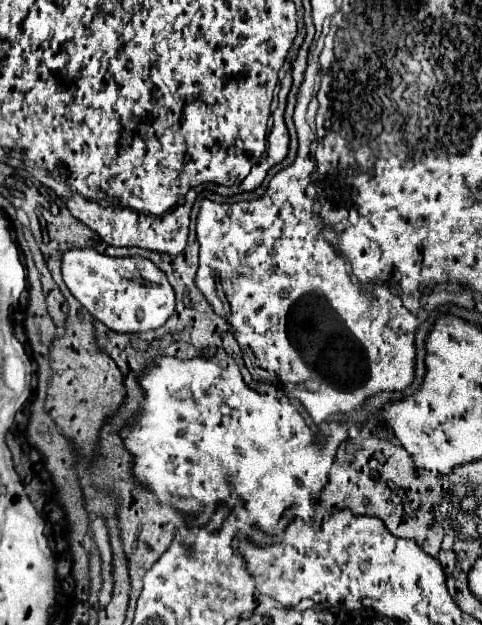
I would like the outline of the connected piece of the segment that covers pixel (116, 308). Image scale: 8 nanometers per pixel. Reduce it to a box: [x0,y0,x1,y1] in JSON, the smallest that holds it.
[62,248,175,332]

